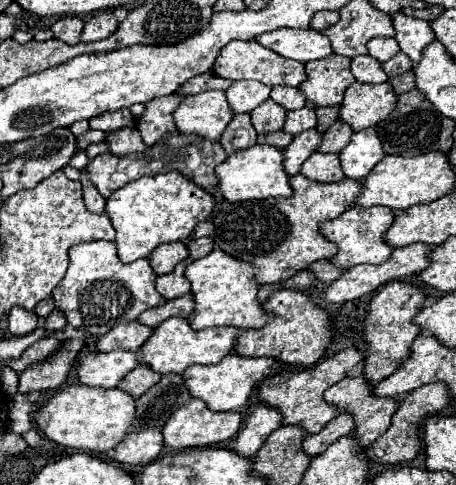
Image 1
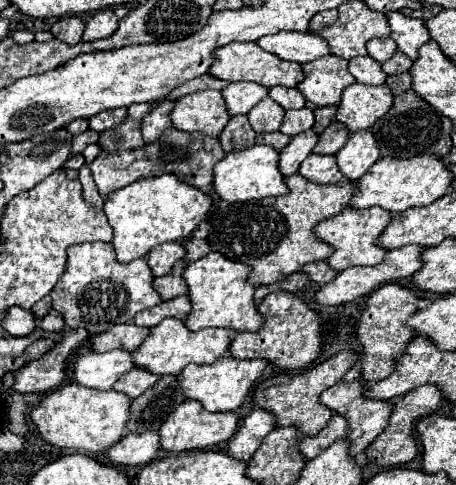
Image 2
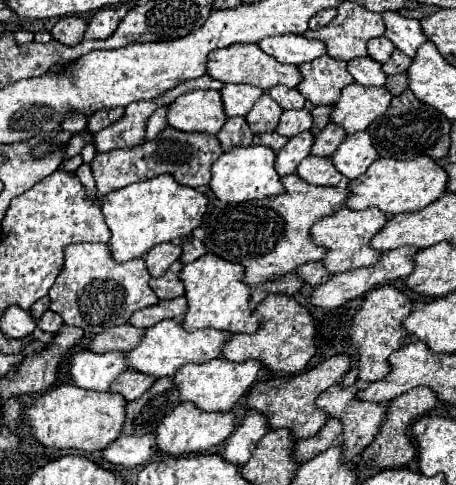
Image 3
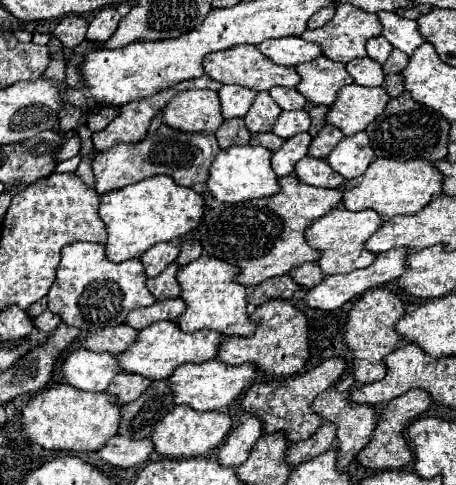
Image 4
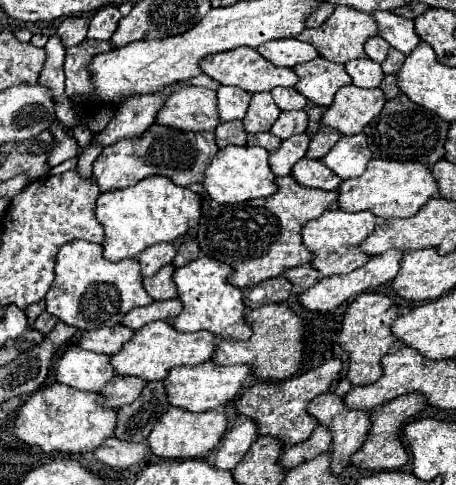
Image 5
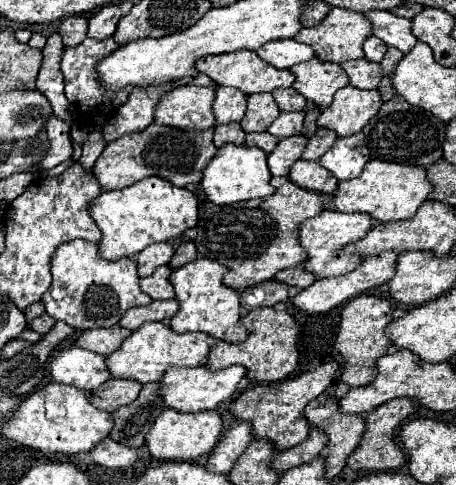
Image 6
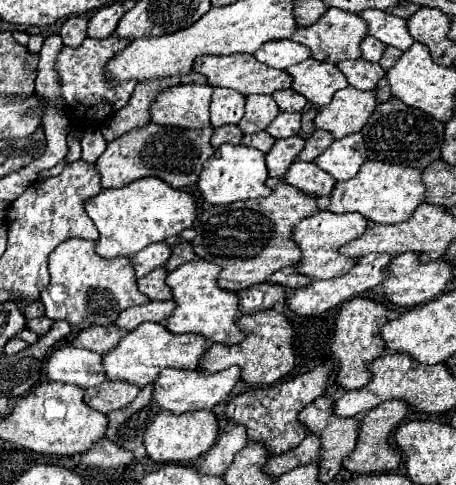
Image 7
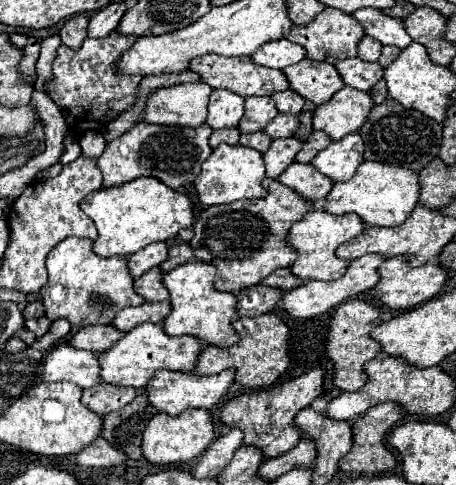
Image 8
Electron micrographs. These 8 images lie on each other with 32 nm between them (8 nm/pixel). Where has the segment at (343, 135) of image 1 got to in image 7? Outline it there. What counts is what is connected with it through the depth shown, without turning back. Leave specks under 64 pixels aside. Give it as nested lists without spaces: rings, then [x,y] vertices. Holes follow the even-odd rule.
[[[316,130],[316,132],[306,140],[306,146],[304,146],[302,154],[300,154],[300,160],[304,160],[304,162],[316,160],[316,156],[320,156],[320,152],[324,152],[332,142],[334,142],[334,138],[332,138],[330,132],[326,132],[326,130]]]

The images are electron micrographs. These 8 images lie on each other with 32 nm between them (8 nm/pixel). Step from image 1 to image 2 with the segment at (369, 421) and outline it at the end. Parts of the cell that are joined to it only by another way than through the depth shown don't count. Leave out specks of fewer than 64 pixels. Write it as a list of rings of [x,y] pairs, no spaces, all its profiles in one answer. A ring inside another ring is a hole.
[[[362,378],[354,380],[354,382],[346,382],[340,380],[338,384],[330,386],[326,392],[322,392],[320,402],[326,404],[328,408],[332,408],[336,414],[342,414],[348,418],[350,422],[350,432],[346,434],[346,438],[350,440],[350,452],[352,456],[364,452],[368,448],[368,444],[380,436],[384,432],[384,426],[388,424],[388,416],[392,414],[392,402],[390,400],[370,400],[364,396],[366,394],[366,386],[362,382]]]

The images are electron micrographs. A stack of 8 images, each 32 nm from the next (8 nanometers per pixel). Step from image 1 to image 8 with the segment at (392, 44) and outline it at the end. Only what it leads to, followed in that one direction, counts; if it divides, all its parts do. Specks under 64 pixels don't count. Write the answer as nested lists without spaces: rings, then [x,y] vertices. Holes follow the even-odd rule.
[[[364,36],[364,40],[360,40],[360,48],[358,48],[358,58],[366,60],[366,62],[378,62],[382,52],[382,44],[372,38],[372,36]]]

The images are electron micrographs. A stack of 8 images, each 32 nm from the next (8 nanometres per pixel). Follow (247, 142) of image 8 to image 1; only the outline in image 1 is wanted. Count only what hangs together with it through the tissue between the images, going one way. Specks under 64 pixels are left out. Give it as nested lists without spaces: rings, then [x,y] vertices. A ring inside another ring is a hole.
[[[278,130],[278,132],[270,132],[270,134],[266,134],[266,136],[260,138],[260,142],[272,144],[272,146],[276,146],[276,148],[280,148],[280,150],[284,150],[286,144],[290,144],[292,140],[294,140],[294,136],[288,134],[288,132],[282,132],[282,130]]]

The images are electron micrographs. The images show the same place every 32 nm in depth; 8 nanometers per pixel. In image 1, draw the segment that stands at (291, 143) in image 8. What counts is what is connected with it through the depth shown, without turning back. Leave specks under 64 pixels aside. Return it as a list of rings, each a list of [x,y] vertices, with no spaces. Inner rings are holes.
[[[316,128],[294,136],[292,144],[284,150],[284,168],[286,168],[286,172],[288,174],[300,174],[302,164],[316,152],[320,142],[322,142],[322,134]]]

